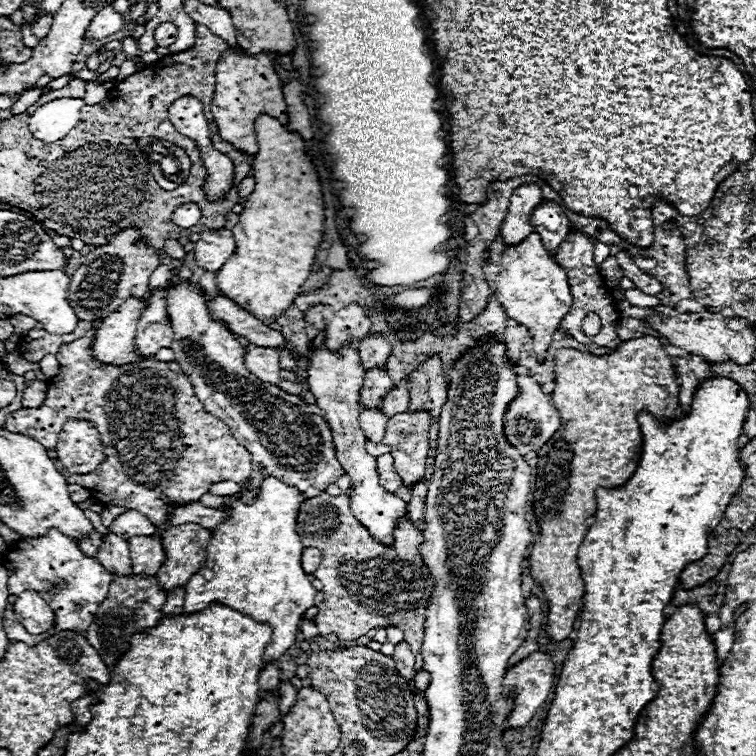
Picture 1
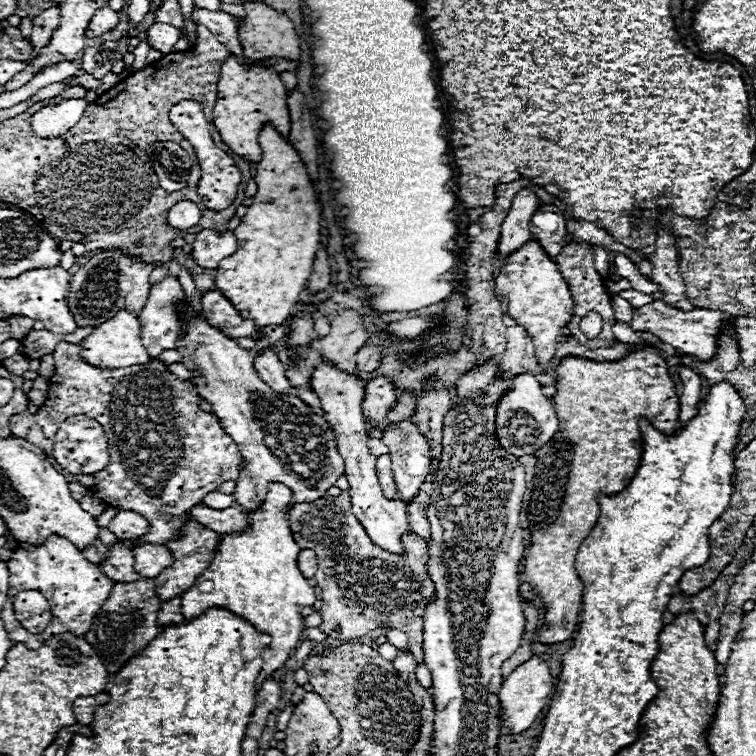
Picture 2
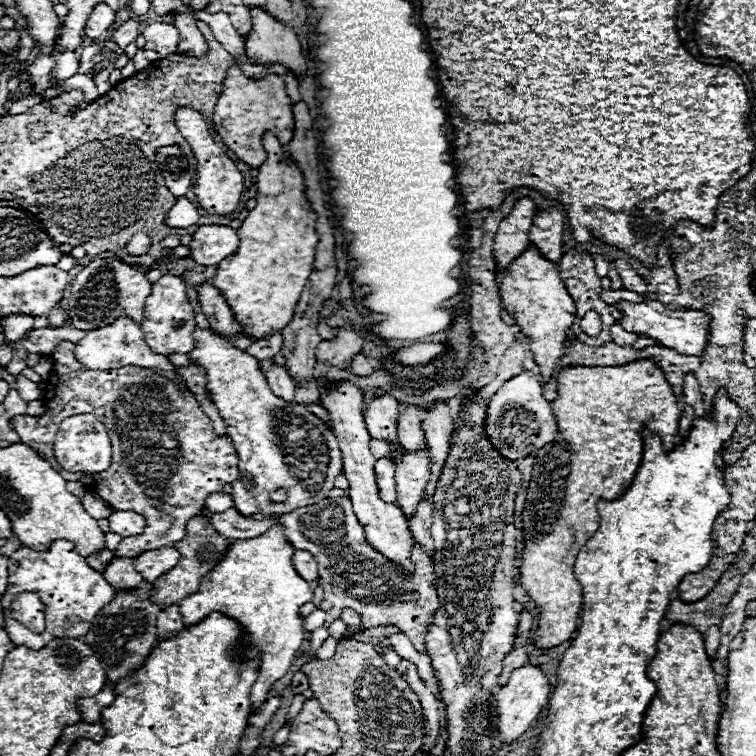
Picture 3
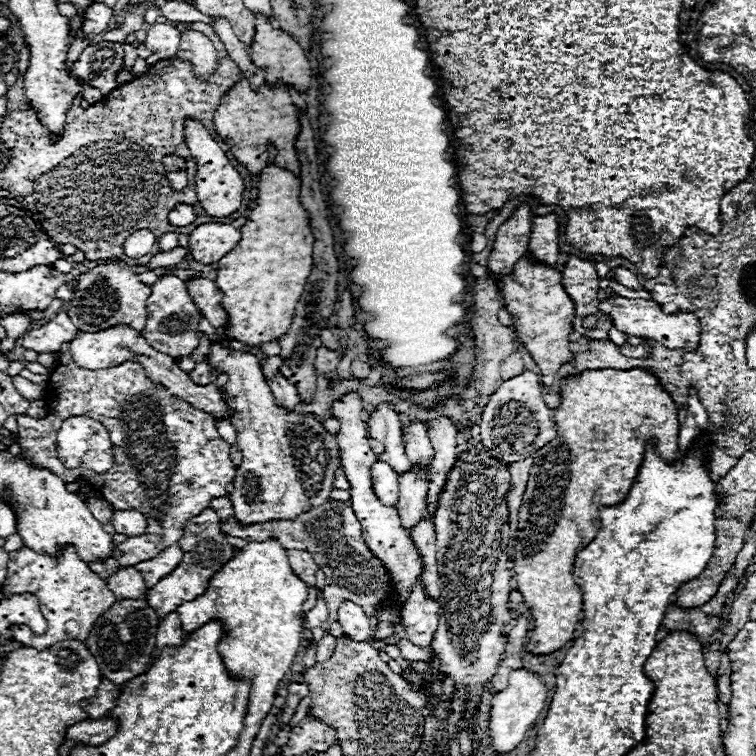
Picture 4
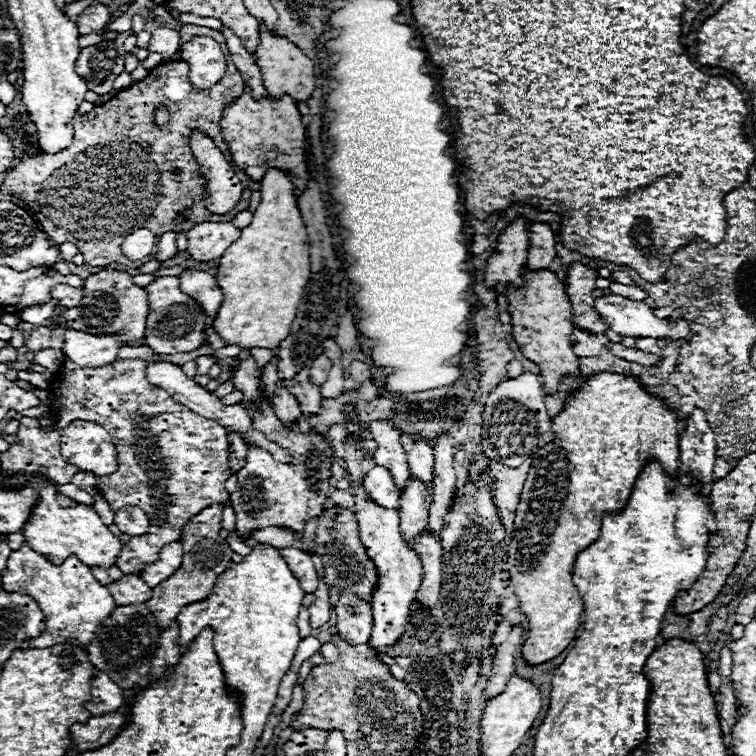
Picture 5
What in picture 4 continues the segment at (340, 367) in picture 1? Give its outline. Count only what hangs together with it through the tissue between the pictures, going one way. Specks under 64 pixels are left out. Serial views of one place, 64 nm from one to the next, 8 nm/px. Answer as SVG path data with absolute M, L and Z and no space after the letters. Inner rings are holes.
M350 392L350 394L342 396L338 402L332 402L330 406L334 410L334 418L340 422L340 432L336 434L336 438L338 438L338 446L340 446L340 452L342 452L342 468L344 468L344 474L350 482L352 510L362 524L364 542L368 544L372 554L376 554L376 558L380 558L384 562L384 566L388 568L388 572L392 574L392 580L394 580L394 586L396 586L396 600L404 602L406 596L410 594L410 588L414 586L416 578L422 572L422 564L420 564L418 550L416 550L416 546L410 538L410 530L406 530L400 522L398 510L394 506L390 506L390 508L384 506L372 490L370 468L376 462L376 456L368 446L366 422L360 416L362 414L362 400L356 392Z

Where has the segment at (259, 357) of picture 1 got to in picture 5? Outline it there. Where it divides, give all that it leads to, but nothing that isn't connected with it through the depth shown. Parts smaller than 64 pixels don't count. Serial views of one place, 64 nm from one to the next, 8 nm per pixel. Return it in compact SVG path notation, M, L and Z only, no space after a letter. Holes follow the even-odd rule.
M278 380L278 390L274 390L272 406L282 422L292 422L302 418L298 400L294 400L294 394L290 394L290 390L286 390L286 386L280 380Z

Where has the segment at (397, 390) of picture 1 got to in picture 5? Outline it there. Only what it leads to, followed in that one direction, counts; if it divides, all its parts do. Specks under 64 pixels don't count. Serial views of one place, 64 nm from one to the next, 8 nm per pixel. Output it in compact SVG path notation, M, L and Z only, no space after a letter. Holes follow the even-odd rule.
M414 440L412 448L408 448L408 464L410 474L420 478L430 486L432 482L432 468L434 468L434 450L426 440Z

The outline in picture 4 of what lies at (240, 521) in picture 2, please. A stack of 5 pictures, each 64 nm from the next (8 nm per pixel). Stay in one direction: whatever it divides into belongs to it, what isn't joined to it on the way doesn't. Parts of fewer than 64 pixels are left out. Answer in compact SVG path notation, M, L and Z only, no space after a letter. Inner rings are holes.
M328 500L322 506L300 514L294 520L274 520L274 522L262 522L262 524L250 524L242 526L234 516L228 518L226 522L220 520L220 530L226 536L234 538L244 538L244 540L256 540L262 542L270 536L276 536L284 548L294 548L294 550L308 550L314 554L316 564L324 572L326 586L322 590L324 602L328 606L328 620L326 624L330 626L338 618L338 606L342 602L358 602L362 610L366 610L366 616L374 618L376 612L380 610L382 604L392 600L392 578L384 564L370 552L366 542L362 540L362 526L352 512L350 502L340 502L340 500ZM418 578L406 604L402 604L400 626L406 630L406 636L412 640L412 644L428 648L432 642L432 634L438 628L438 618L440 604L434 598L428 598L422 578Z

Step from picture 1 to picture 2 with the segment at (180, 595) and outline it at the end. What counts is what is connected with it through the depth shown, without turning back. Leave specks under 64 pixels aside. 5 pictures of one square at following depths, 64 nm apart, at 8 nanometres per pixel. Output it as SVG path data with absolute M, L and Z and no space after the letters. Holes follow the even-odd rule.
M180 596L178 598L172 598L170 602L164 602L162 604L162 610L158 612L158 624L164 626L164 624L172 624L172 622L182 622L184 616L180 612Z

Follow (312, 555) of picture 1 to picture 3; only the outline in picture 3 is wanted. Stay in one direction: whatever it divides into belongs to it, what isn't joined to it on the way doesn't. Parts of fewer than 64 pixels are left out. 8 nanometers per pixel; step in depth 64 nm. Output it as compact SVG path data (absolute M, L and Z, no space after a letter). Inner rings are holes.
M296 550L292 562L294 562L294 568L298 570L298 574L302 574L302 578L306 578L306 582L318 578L316 558L308 550Z

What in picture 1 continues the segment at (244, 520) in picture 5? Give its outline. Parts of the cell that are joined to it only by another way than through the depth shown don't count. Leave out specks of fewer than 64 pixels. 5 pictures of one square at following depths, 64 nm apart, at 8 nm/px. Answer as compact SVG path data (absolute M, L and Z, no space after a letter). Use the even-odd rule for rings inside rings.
M188 280L170 286L166 300L168 318L174 326L174 342L170 348L182 372L190 378L196 398L210 414L222 418L234 438L250 450L252 478L242 486L242 500L252 504L254 490L268 476L296 486L308 498L314 498L344 474L336 458L336 448L332 446L330 426L322 416L308 412L306 408L310 406L302 404L302 398L262 382L246 370L242 346L222 320L210 318L206 302L202 288Z

